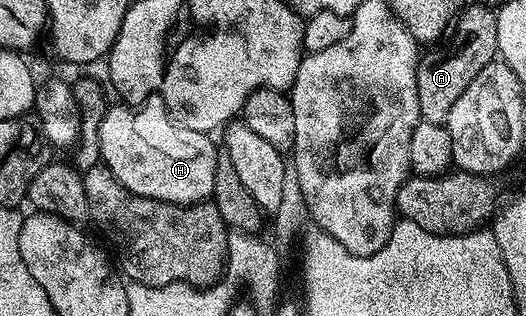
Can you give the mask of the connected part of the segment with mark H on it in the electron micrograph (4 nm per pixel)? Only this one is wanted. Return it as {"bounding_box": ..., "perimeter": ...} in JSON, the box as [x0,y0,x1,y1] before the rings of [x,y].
{"bounding_box":[99,93,217,203],"perimeter":[[[156,93],[138,105],[108,106],[99,130],[99,153],[101,162],[133,193],[166,203],[202,203],[211,199],[213,177],[217,173],[217,143],[206,131],[189,129],[176,121],[163,104],[162,95]]]}

